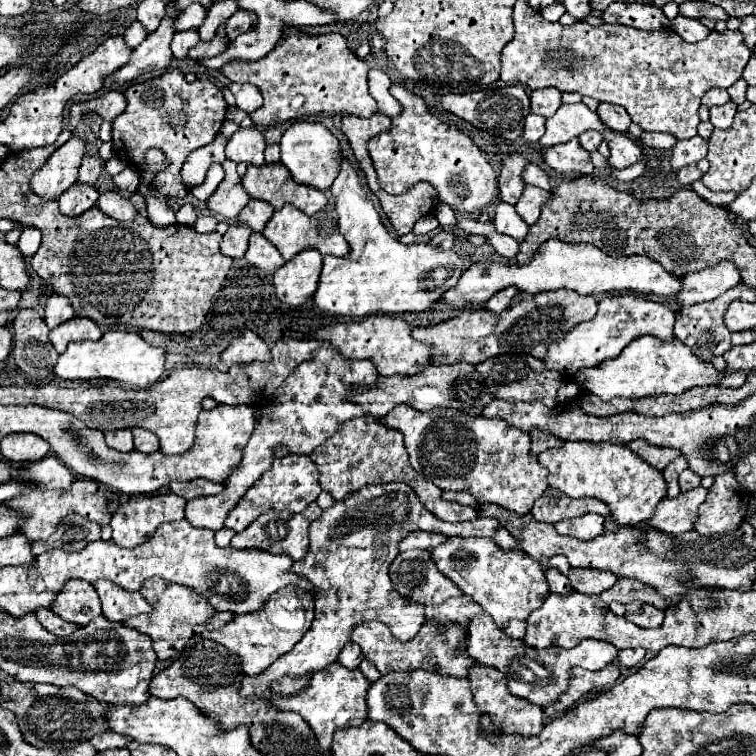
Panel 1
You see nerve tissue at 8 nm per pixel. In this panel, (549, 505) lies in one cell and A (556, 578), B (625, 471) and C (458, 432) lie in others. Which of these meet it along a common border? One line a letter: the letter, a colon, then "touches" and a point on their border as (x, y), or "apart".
A: apart
B: touches (589, 497)
C: touches (538, 498)

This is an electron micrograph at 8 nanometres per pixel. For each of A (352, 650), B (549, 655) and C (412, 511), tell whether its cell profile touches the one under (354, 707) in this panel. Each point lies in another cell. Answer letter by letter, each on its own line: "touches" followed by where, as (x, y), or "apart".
A: touches (347, 666)
B: apart
C: touches (324, 667)

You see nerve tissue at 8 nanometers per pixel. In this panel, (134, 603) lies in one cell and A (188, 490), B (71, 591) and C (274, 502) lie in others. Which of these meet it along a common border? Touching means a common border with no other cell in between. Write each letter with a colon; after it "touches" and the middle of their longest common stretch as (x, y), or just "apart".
A: apart
B: touches (97, 597)
C: apart

